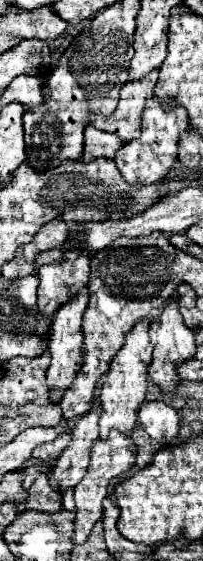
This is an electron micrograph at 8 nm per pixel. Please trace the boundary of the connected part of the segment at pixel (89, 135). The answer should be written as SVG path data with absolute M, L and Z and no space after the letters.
M86 126L84 130L84 152L80 156L82 162L92 162L94 158L114 158L116 150L124 144L124 140L120 140L114 134L96 130L94 126Z

